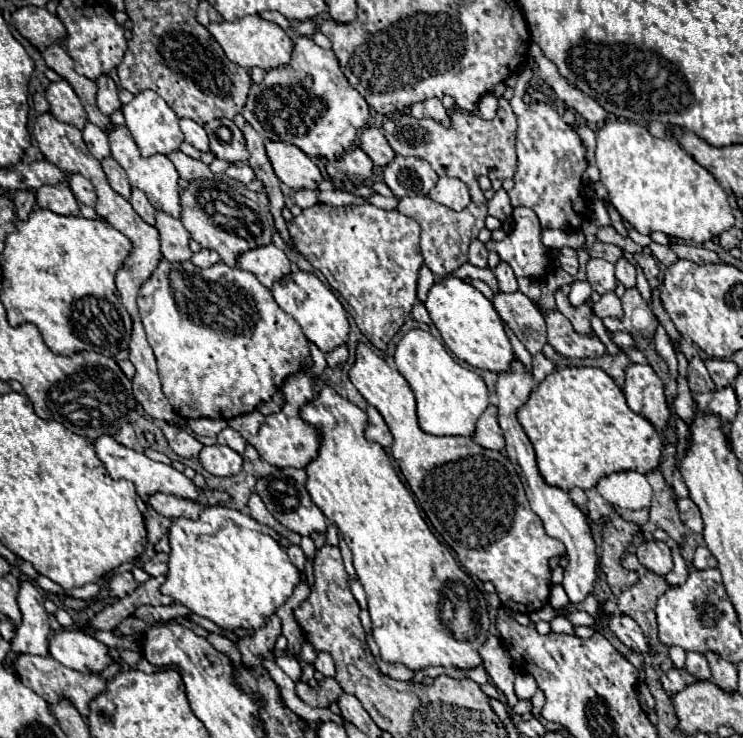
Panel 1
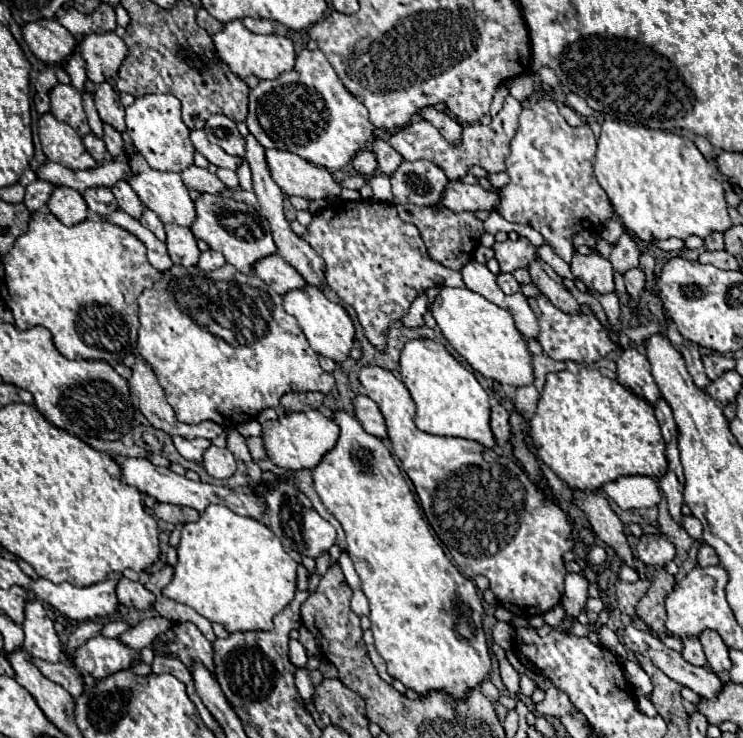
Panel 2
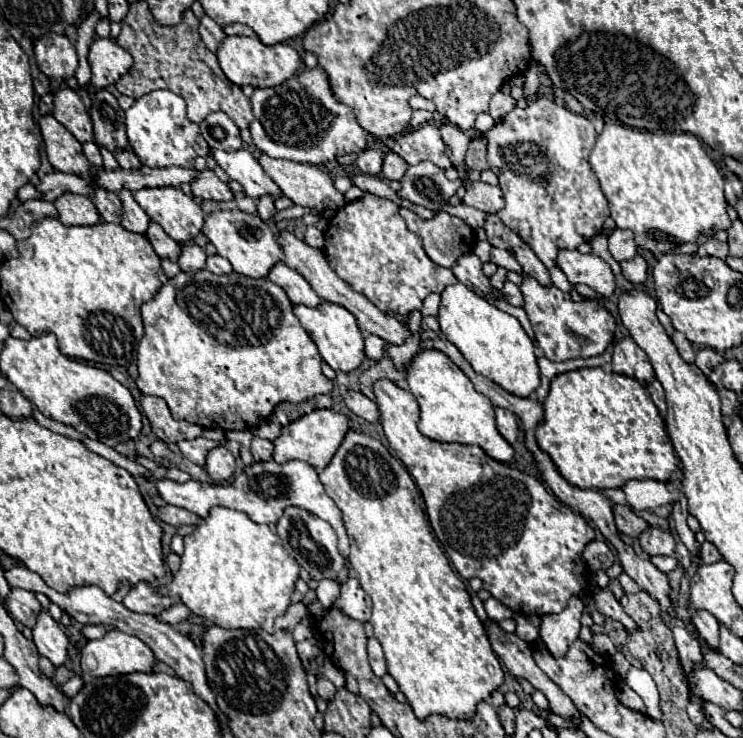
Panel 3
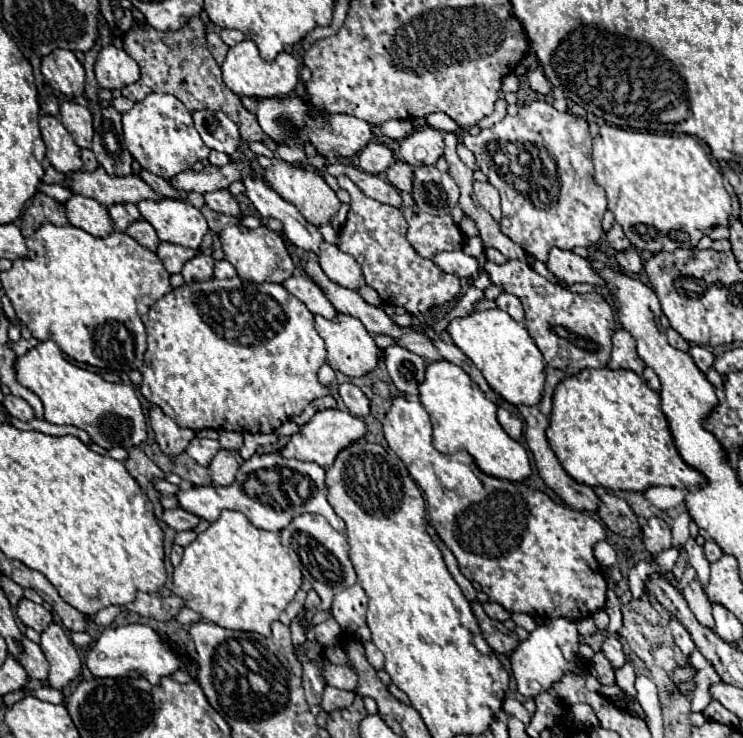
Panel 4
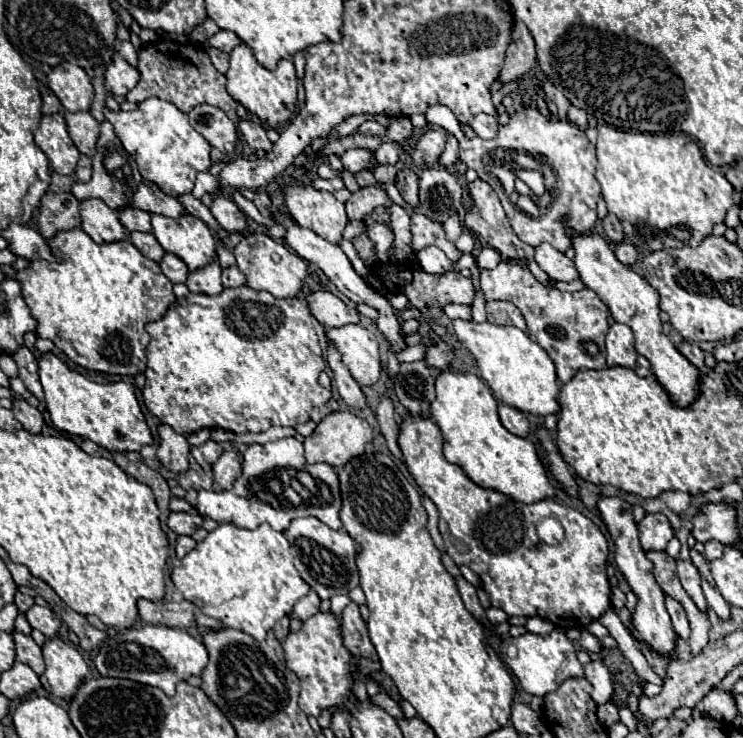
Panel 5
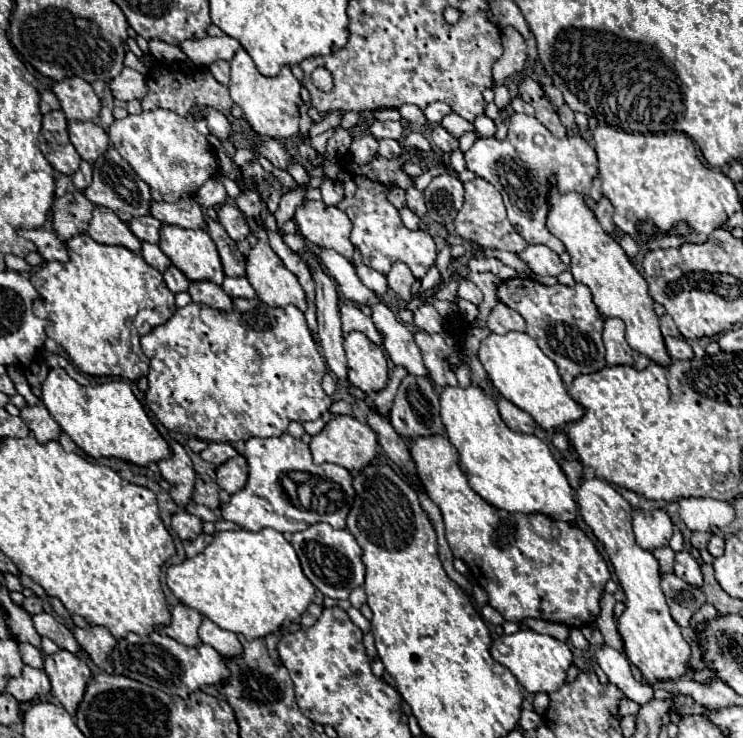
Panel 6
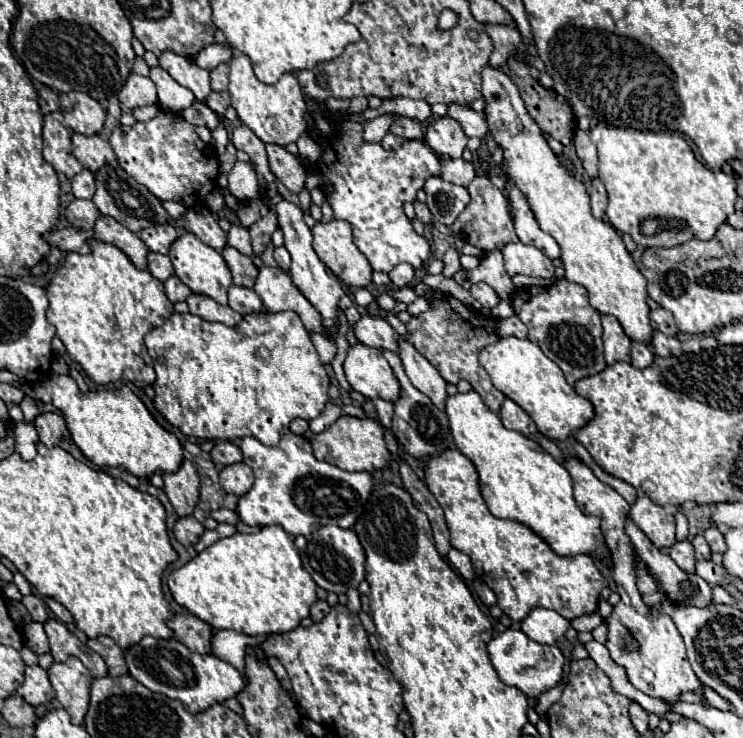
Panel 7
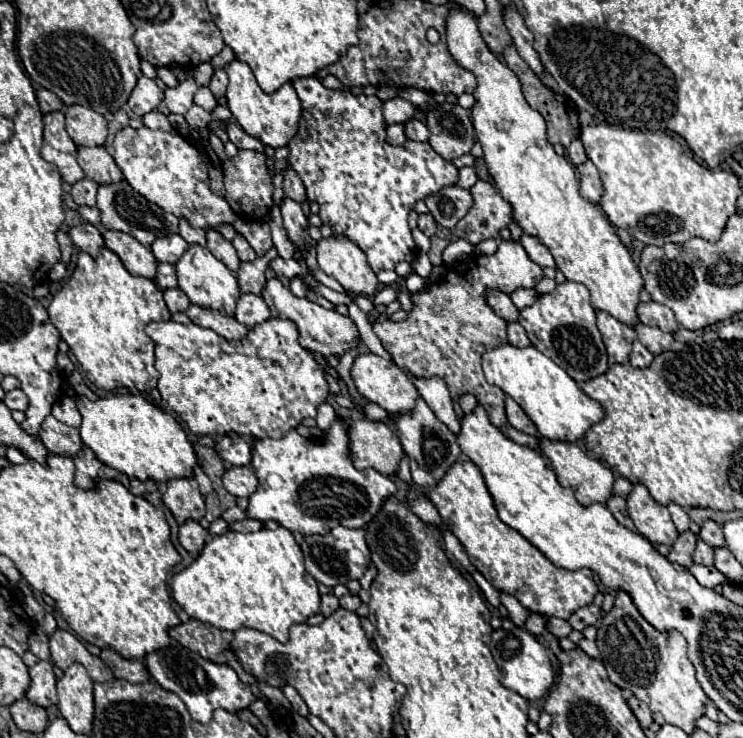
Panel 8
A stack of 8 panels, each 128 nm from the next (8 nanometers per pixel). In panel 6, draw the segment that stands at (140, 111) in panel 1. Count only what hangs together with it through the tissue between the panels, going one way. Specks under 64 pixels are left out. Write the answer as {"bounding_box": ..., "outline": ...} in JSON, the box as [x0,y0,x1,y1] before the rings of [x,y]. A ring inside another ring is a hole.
{"bounding_box":[108,108,218,202],"outline":[[[166,108],[144,110],[142,114],[128,114],[124,120],[114,120],[108,136],[134,172],[150,188],[158,190],[166,202],[194,196],[212,172],[218,170],[214,148],[208,144],[206,136],[202,136],[188,118]]]}

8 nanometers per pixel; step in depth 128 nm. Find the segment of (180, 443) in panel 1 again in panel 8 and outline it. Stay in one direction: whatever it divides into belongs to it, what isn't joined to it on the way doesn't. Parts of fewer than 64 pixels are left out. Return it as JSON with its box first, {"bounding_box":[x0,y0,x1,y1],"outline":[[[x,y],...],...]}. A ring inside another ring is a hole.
{"bounding_box":[214,434,252,466],"outline":[[[228,434],[228,436],[224,436],[224,438],[220,438],[216,442],[214,450],[230,466],[248,466],[250,464],[250,458],[252,458],[250,438],[248,436]]]}

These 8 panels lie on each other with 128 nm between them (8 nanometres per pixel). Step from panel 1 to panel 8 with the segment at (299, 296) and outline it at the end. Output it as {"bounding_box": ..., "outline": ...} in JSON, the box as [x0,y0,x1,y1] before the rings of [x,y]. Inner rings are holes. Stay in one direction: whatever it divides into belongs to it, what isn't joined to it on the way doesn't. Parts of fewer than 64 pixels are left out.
{"bounding_box":[350,352,418,414],"outline":[[[372,352],[360,354],[352,364],[350,376],[358,392],[370,402],[376,402],[378,406],[382,406],[388,414],[406,414],[406,410],[414,408],[414,398],[418,398],[418,390],[414,388],[412,380],[392,360],[384,360]]]}

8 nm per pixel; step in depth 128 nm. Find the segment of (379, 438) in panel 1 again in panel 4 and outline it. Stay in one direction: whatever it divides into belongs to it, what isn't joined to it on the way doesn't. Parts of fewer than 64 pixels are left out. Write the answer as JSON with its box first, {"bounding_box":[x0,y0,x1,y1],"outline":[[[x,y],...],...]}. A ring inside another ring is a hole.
{"bounding_box":[340,384,370,418],"outline":[[[340,384],[340,398],[344,400],[346,408],[358,416],[358,418],[364,418],[370,414],[370,400],[364,396],[364,392],[354,386],[354,384]]]}

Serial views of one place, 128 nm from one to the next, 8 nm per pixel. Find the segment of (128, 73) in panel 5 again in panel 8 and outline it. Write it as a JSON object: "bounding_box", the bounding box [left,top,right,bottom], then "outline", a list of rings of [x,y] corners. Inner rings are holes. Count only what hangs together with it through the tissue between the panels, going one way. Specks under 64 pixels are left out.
{"bounding_box":[128,76,162,116],"outline":[[[140,76],[130,98],[128,98],[128,106],[136,116],[144,116],[148,112],[152,112],[154,108],[158,108],[162,102],[162,90],[158,88],[158,84],[152,78]]]}

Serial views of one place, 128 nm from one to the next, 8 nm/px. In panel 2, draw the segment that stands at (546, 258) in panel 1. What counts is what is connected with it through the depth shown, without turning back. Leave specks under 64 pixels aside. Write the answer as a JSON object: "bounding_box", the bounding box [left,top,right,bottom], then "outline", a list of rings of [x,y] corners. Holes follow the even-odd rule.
{"bounding_box":[492,236,538,272],"outline":[[[520,236],[518,240],[506,240],[506,242],[494,242],[492,246],[496,260],[500,262],[500,272],[514,272],[518,268],[528,268],[530,262],[538,258],[536,246]]]}

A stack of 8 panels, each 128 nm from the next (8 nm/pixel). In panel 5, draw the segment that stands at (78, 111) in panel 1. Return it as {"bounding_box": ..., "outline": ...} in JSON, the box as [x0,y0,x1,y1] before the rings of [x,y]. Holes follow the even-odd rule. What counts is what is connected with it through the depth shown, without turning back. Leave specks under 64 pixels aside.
{"bounding_box":[64,112,100,156],"outline":[[[64,112],[64,118],[76,148],[86,156],[94,156],[100,126],[94,116],[90,112]]]}

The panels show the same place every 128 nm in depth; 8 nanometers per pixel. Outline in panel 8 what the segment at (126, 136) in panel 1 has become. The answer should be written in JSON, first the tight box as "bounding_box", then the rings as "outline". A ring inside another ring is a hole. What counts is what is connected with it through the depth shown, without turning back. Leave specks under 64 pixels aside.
{"bounding_box":[174,244,238,314],"outline":[[[190,244],[188,250],[180,256],[180,260],[174,264],[176,276],[178,276],[178,288],[190,298],[192,304],[198,306],[210,306],[222,314],[234,314],[234,302],[238,300],[238,282],[232,270],[226,268],[224,262],[214,258],[214,254],[198,244]]]}

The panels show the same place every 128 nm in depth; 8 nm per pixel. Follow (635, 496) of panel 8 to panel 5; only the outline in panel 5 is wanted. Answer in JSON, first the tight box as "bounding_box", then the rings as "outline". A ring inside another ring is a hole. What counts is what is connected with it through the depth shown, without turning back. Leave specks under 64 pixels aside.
{"bounding_box":[638,514,674,550],"outline":[[[646,514],[638,526],[638,532],[644,550],[664,550],[674,536],[674,530],[664,514]]]}

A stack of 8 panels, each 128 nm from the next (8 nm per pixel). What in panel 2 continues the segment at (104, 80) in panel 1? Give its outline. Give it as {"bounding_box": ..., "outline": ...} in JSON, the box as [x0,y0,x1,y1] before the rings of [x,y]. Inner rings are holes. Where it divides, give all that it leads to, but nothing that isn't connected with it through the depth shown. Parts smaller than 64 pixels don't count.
{"bounding_box":[94,82,126,132],"outline":[[[108,82],[98,84],[98,88],[94,92],[94,102],[96,102],[96,110],[98,110],[100,118],[102,118],[102,122],[112,124],[118,132],[126,130],[124,106],[122,106],[122,102],[118,98],[118,92]]]}

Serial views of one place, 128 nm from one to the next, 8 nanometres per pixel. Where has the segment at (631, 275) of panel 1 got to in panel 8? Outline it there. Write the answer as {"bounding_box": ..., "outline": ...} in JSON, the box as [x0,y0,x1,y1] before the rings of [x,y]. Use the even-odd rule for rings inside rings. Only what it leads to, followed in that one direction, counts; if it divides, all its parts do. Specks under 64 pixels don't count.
{"bounding_box":[578,160,604,204],"outline":[[[588,160],[588,162],[584,162],[584,164],[578,166],[578,174],[580,174],[580,194],[582,194],[588,202],[598,204],[604,188],[602,188],[602,180],[600,180],[600,176],[598,176],[596,166]]]}

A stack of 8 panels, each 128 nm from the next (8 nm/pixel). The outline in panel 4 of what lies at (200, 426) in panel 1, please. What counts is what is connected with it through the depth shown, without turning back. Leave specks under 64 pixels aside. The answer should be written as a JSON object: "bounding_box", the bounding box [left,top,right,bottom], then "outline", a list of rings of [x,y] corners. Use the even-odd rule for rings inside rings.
{"bounding_box":[40,116,196,456],"outline":[[[42,116],[40,118],[40,132],[46,144],[46,158],[50,164],[62,172],[70,174],[82,168],[82,158],[80,158],[80,148],[56,116]],[[158,406],[150,408],[150,426],[154,430],[156,442],[160,444],[162,452],[176,456],[186,450],[190,440],[196,436],[190,428],[180,428],[170,416],[166,416]]]}

